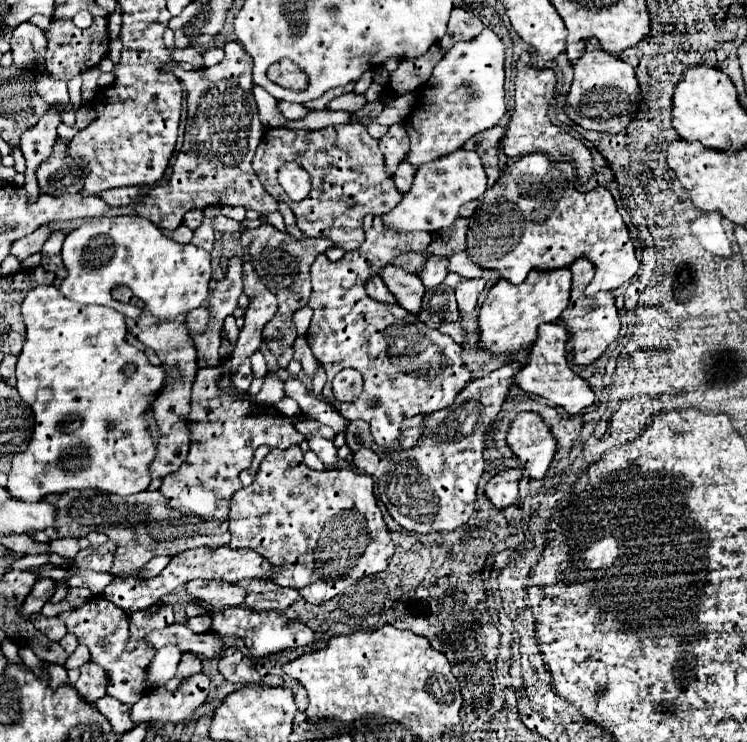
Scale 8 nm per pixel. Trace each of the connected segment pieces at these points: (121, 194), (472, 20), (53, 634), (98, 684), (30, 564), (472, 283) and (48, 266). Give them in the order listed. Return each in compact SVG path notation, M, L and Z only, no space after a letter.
M129 186L129 188L113 188L113 190L101 192L97 196L101 200L105 200L105 204L109 204L109 206L127 206L139 196L139 192L141 192L139 186Z
M453 8L451 20L449 20L449 26L447 26L447 34L439 44L441 44L443 52L447 52L455 42L473 38L483 28L485 28L483 22L479 22L479 18L475 18L471 12L465 12L463 8Z
M39 616L37 630L47 634L53 642L59 642L67 634L67 628L65 628L65 624L59 618L43 618L43 616Z
M87 662L79 670L81 670L81 676L75 688L81 692L85 700L93 704L95 700L107 694L107 674L103 672L103 668L99 668L95 662Z
M27 554L23 558L17 558L13 564L9 564L7 570L31 570L39 568L49 562L49 554Z
M475 278L475 280L461 280L455 288L455 296L457 296L457 304L459 304L459 312L467 314L473 312L473 308L477 306L477 298L481 294L481 290L485 288L485 280L483 278Z
M53 232L53 234L49 236L49 240L45 242L43 250L41 250L41 254L43 254L41 266L43 266L45 270L51 270L51 272L59 274L61 278L67 274L65 264L63 264L63 260L61 260L61 246L63 246L65 236L67 236L65 232Z

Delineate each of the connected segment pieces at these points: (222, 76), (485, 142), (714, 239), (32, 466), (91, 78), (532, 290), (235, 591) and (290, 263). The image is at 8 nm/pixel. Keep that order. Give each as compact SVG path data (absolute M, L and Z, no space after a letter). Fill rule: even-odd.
M239 42L223 46L225 58L203 70L185 72L183 86L187 90L187 126L185 142L177 154L173 174L163 186L149 190L135 206L135 214L151 220L159 228L175 230L181 226L185 212L207 206L243 206L261 216L277 210L277 200L271 198L259 184L251 160L263 138L263 128L253 100L251 70L253 60L243 52Z
M493 126L489 130L483 130L475 136L471 136L463 144L463 150L473 150L479 154L479 158L485 166L487 178L489 178L489 186L493 186L501 178L501 170L497 168L497 154L499 154L499 138L503 136L503 132L505 132L505 128Z
M705 212L691 224L691 234L701 242L701 246L715 256L731 258L731 242L721 228L721 216L717 212Z
M43 284L25 296L21 310L27 326L27 340L17 362L17 392L33 408L35 434L27 450L13 456L13 468L7 482L11 498L35 502L47 494L85 488L119 496L145 492L151 484L149 464L157 456L157 446L151 438L145 412L151 408L163 386L165 370L153 366L145 352L127 344L125 318L111 308L67 300L59 288ZM129 364L135 366L131 376L125 374Z
M91 68L81 74L83 76L83 102L89 104L97 92L97 80L99 80L99 68Z
M567 268L553 270L553 272L529 272L523 284L515 286L507 280L499 280L487 294L479 318L479 348L491 352L493 356L499 354L515 354L529 348L537 338L537 328L543 322L557 322L561 312L569 304L571 292L571 272Z
M191 580L183 588L193 600L199 600L213 608L241 606L247 596L245 588L239 588L223 580Z
M263 224L255 230L247 230L241 236L241 244L249 250L249 254L253 256L253 266L259 272L261 280L269 282L269 286L275 290L275 296L279 300L279 310L273 316L273 320L265 326L263 330L263 340L267 342L269 350L273 356L277 356L277 362L281 368L287 368L289 360L293 358L293 344L275 344L275 342L293 342L297 338L297 330L293 324L293 314L307 306L307 300L311 296L311 280L309 280L309 268L315 260L317 254L325 252L327 248L331 248L331 240L323 240L323 238L303 238L297 240L287 232L279 232L277 228L273 228L271 224Z

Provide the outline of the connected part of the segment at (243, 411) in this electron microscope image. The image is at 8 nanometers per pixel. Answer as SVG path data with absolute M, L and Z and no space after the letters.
M221 366L197 370L191 390L189 422L207 424L207 427L199 427L199 431L207 432L193 436L187 462L181 464L181 468L175 474L163 478L163 486L161 486L161 492L169 500L171 508L179 508L181 512L195 514L203 520L227 518L231 496L243 488L239 474L241 470L249 468L253 452L261 444L289 448L305 440L305 436L295 430L289 418L281 416L275 408L268 410L263 405L255 404L247 391L245 400L237 400L235 396L227 394L231 386L225 390L225 394L219 394L217 388L219 374L221 374Z

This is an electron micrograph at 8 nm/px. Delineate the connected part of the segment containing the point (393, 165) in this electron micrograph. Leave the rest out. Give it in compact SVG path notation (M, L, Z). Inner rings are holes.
M393 124L389 128L389 132L379 140L379 146L385 154L385 168L387 168L387 174L393 176L399 162L405 158L407 150L409 150L409 136L403 128L403 124Z

